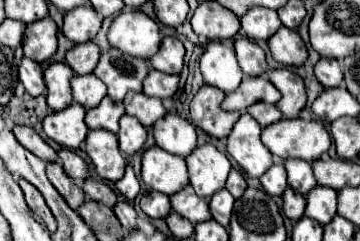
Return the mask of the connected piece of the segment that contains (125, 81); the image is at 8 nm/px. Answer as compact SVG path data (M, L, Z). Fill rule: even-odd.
M109 48L101 54L101 60L93 74L107 86L111 100L123 100L129 90L141 92L143 78L147 76L149 66L141 58L129 58L117 48Z

